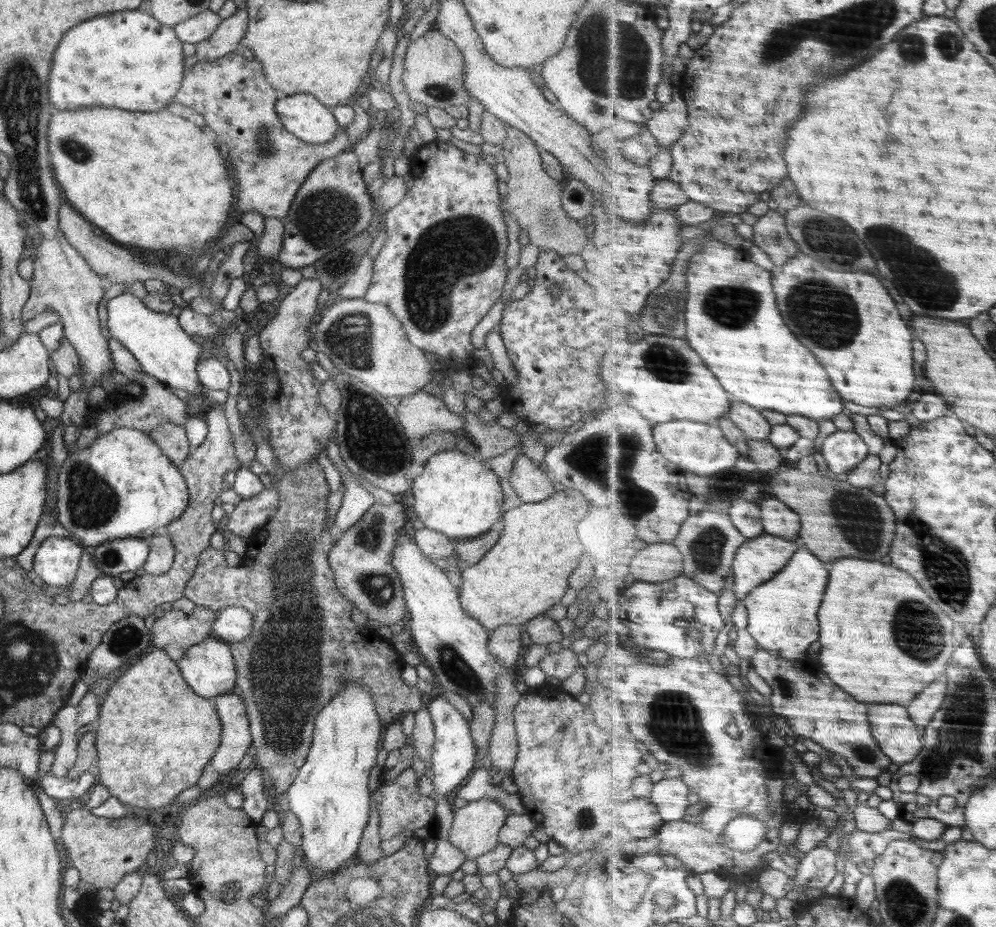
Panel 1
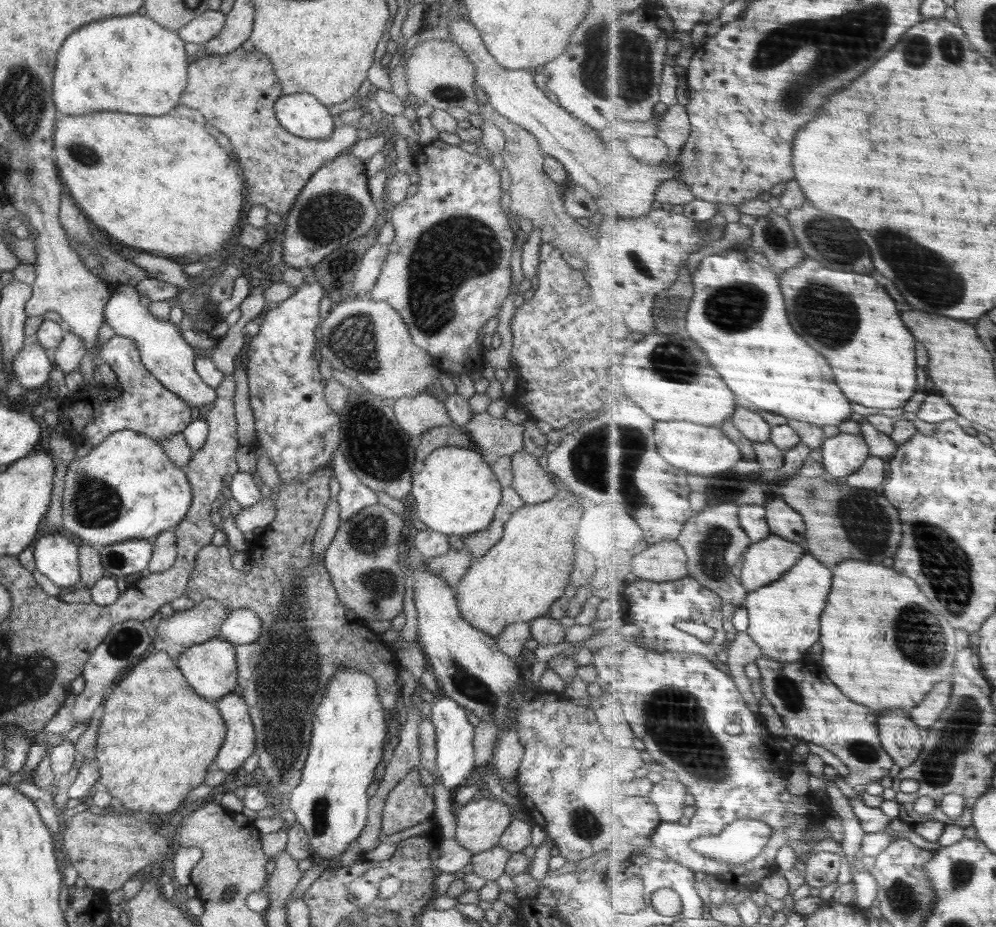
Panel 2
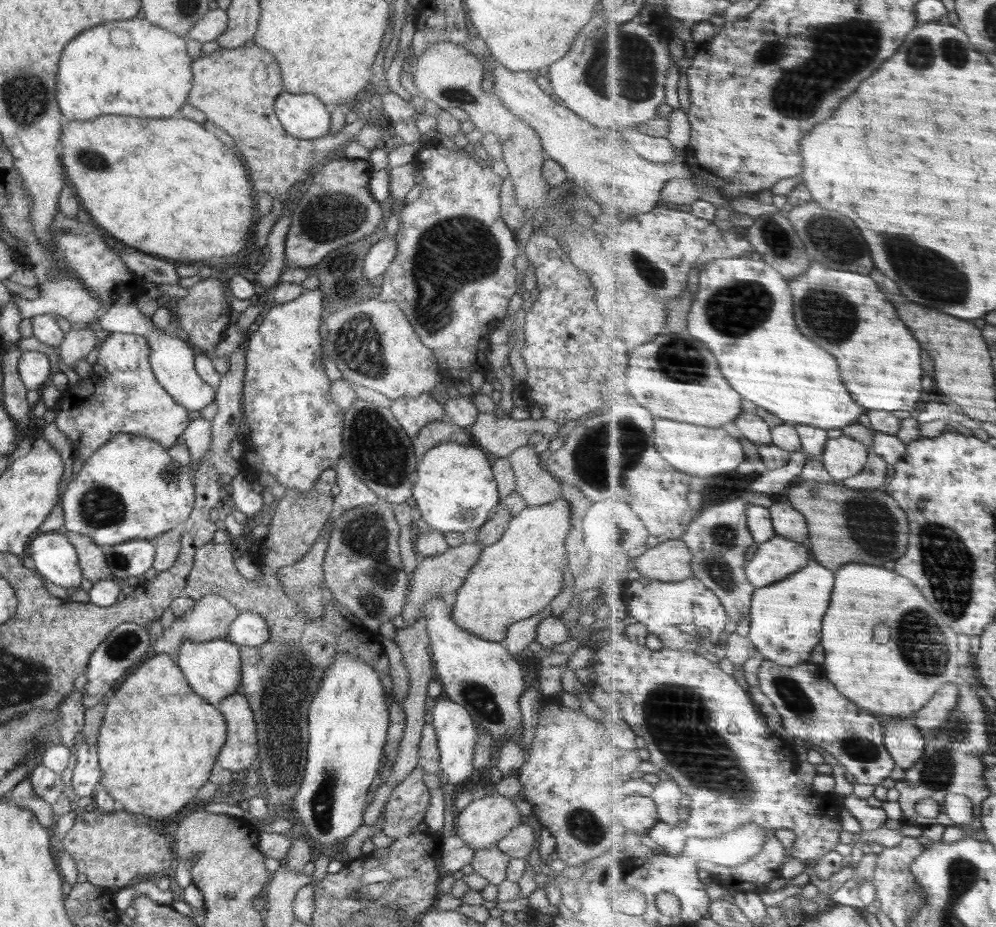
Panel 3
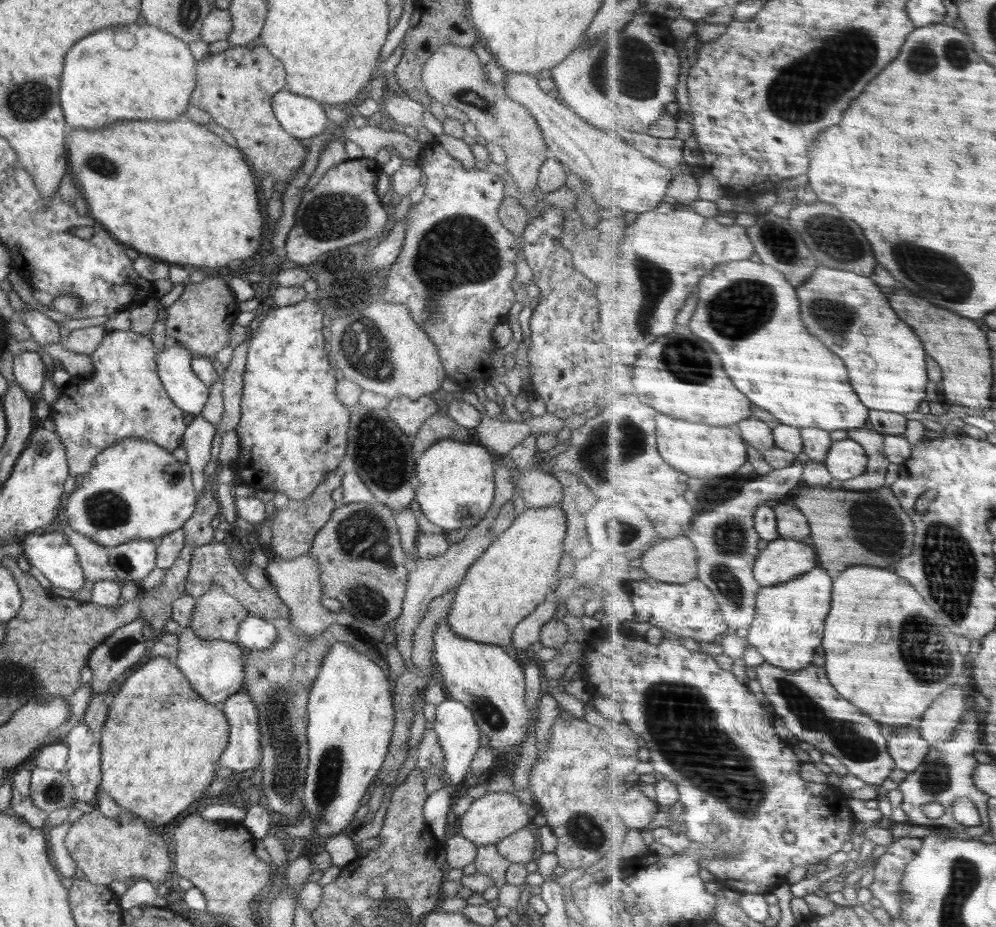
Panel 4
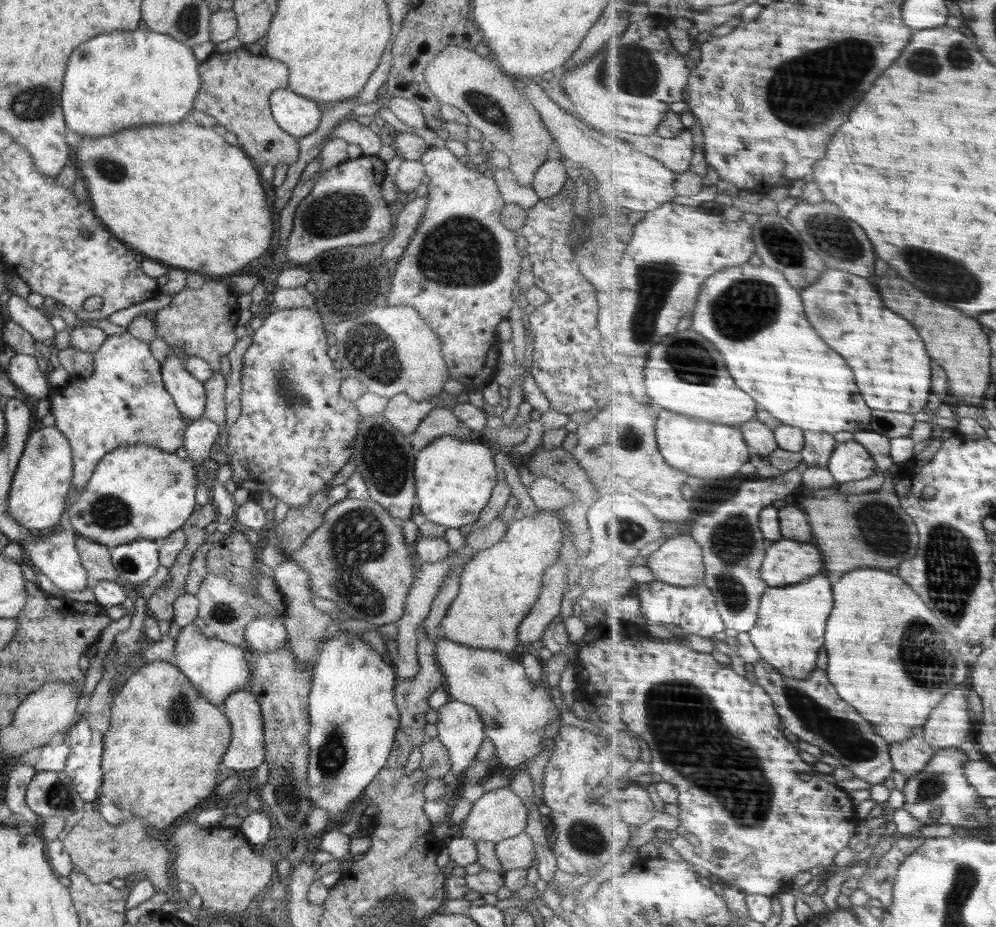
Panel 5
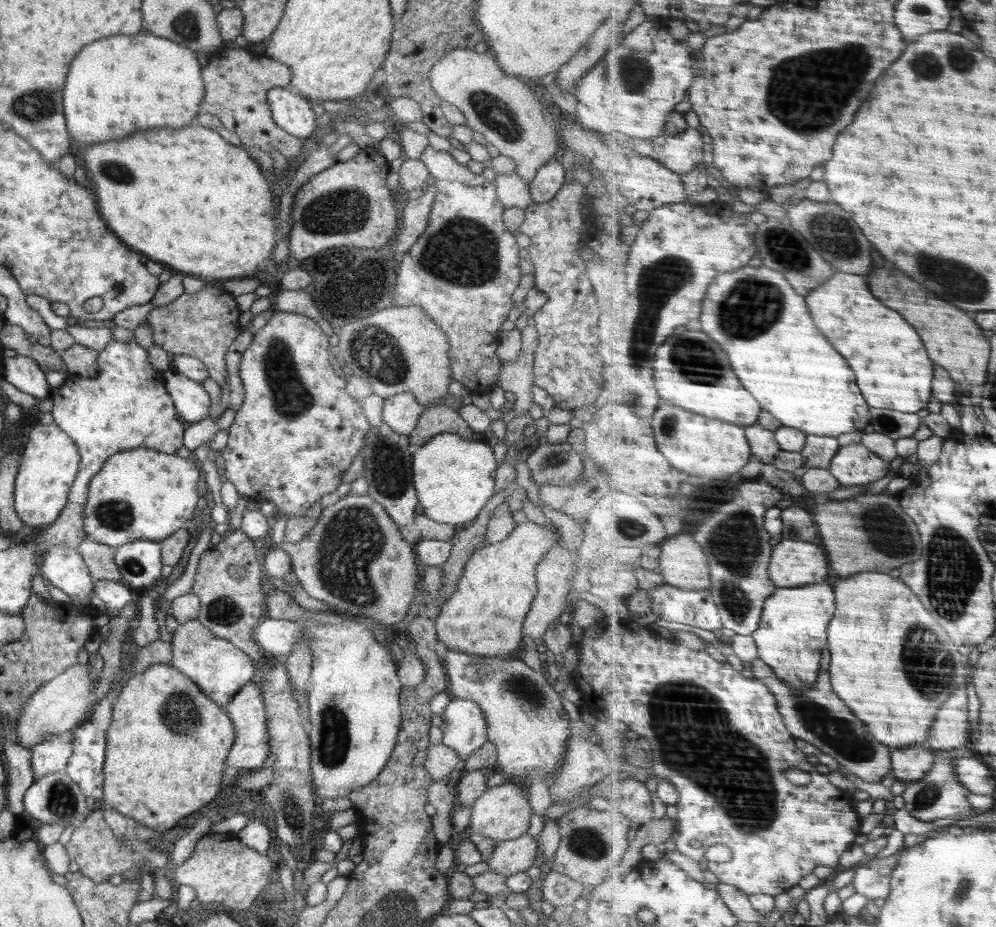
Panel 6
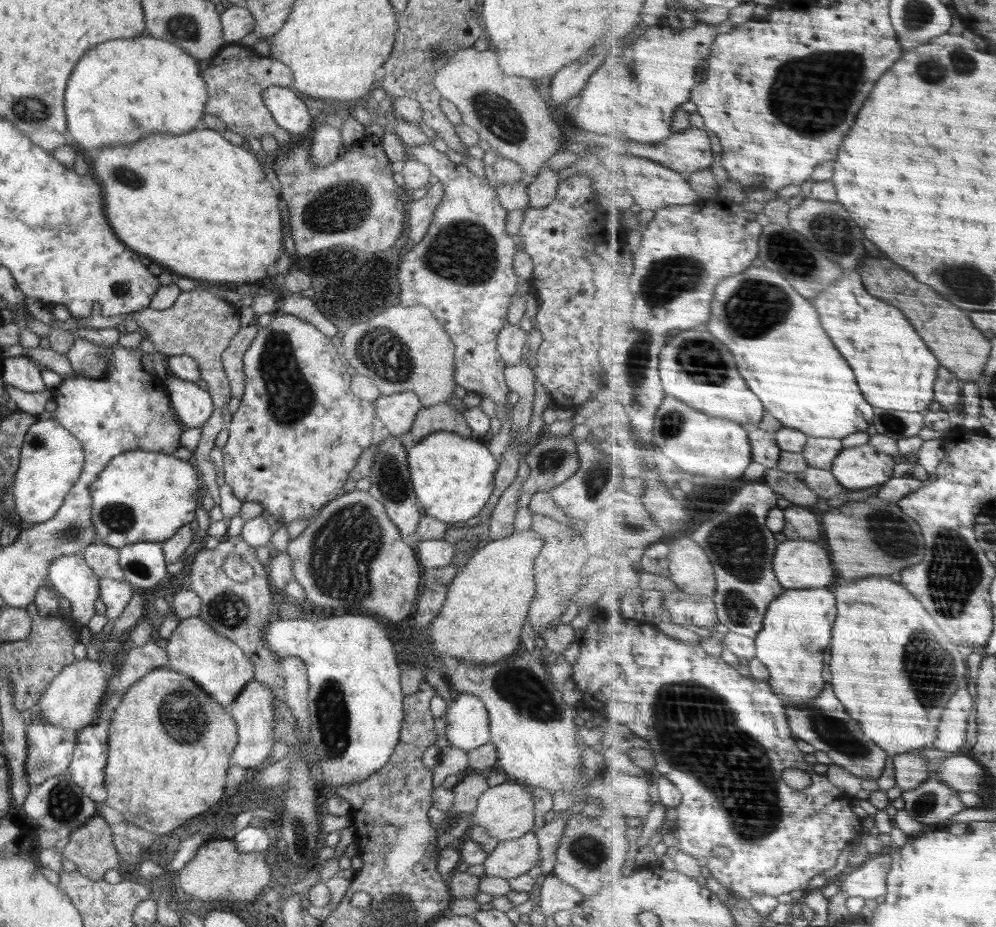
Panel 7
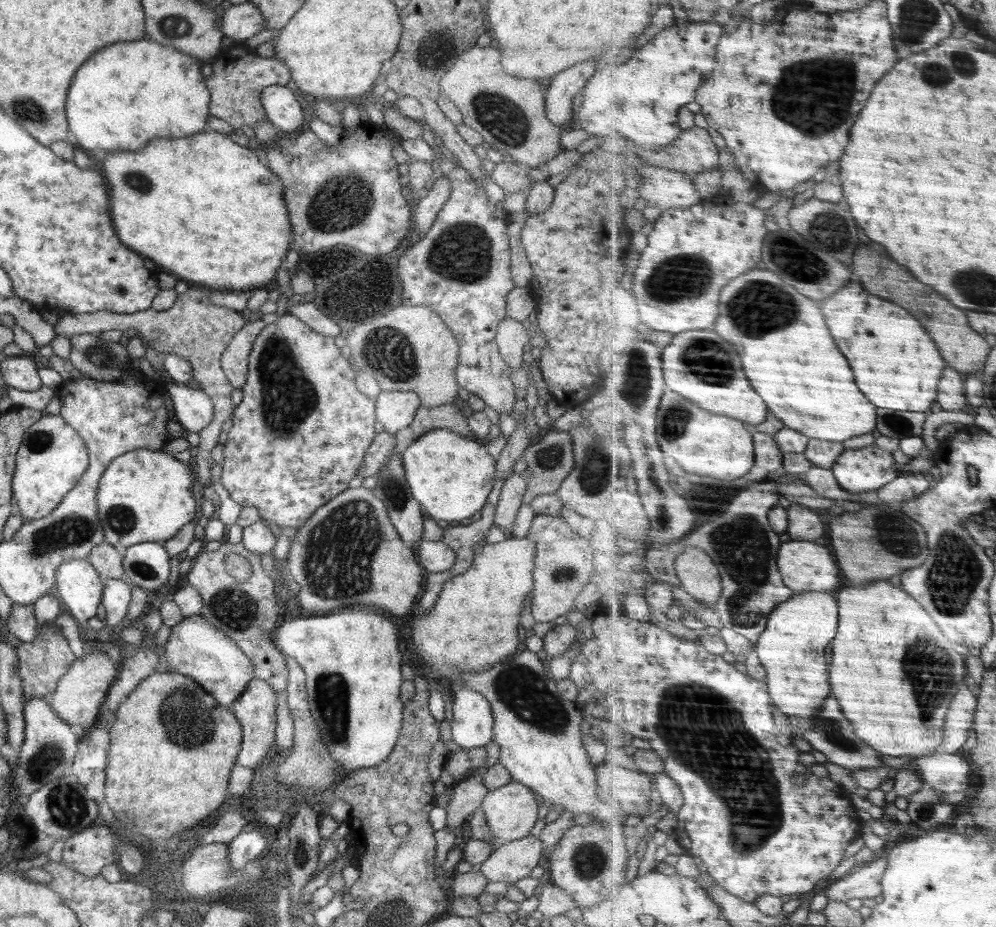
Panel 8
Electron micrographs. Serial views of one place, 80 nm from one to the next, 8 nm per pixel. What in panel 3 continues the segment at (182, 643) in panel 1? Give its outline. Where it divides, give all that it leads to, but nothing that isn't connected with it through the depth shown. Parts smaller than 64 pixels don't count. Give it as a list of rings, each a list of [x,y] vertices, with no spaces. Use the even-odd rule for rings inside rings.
[[[210,593],[206,597],[199,598],[195,601],[194,606],[189,608],[184,616],[175,618],[171,627],[164,628],[163,635],[154,638],[152,648],[156,654],[166,653],[176,664],[183,640],[190,639],[194,642],[206,642],[214,639],[229,638],[229,626],[231,622],[239,615],[239,610],[231,605],[223,596]]]

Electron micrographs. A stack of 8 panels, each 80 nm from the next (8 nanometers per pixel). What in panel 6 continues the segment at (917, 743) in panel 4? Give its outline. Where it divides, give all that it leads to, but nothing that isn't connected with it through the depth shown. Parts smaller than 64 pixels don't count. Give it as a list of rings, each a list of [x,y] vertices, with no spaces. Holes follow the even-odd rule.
[[[912,745],[893,751],[893,773],[908,787],[922,780],[938,761],[931,746]]]

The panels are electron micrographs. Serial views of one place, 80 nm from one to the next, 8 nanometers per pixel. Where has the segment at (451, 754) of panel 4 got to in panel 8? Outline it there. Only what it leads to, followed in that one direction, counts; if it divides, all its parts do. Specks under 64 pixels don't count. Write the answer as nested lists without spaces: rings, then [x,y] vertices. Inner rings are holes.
[[[458,676],[452,680],[452,740],[466,751],[486,746],[494,737],[494,717],[490,702],[482,694],[464,686]]]

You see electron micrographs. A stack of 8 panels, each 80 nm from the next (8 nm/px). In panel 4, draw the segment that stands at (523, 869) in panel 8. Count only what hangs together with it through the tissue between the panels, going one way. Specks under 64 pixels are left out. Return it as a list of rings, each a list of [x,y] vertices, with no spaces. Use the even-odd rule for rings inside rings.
[[[524,827],[498,841],[497,851],[507,858],[508,862],[526,865],[537,857],[538,838],[530,832],[528,827]]]

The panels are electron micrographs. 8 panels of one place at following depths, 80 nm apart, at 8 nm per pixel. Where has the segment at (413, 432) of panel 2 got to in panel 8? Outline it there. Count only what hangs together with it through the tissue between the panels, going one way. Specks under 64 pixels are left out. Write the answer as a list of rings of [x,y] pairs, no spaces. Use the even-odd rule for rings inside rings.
[[[381,391],[375,400],[375,416],[377,422],[386,429],[385,432],[395,435],[399,430],[411,426],[420,405],[420,397],[415,392]]]

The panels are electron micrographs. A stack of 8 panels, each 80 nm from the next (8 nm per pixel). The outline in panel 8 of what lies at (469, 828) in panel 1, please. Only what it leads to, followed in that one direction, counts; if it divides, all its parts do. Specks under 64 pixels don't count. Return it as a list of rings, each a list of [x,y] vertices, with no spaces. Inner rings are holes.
[[[512,780],[496,790],[488,791],[483,798],[480,810],[482,810],[487,820],[486,824],[495,838],[501,842],[510,842],[530,835],[530,830],[536,826],[536,820],[538,820],[538,803],[537,795],[531,788]]]

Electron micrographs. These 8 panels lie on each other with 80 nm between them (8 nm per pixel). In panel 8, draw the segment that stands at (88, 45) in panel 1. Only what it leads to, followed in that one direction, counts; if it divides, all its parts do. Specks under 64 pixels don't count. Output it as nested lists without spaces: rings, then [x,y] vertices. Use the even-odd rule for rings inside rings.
[[[148,38],[111,43],[86,60],[72,78],[65,115],[71,139],[85,152],[98,150],[142,150],[152,138],[184,138],[210,131],[208,126],[211,94],[205,84],[201,66],[205,61],[194,55],[164,46]]]

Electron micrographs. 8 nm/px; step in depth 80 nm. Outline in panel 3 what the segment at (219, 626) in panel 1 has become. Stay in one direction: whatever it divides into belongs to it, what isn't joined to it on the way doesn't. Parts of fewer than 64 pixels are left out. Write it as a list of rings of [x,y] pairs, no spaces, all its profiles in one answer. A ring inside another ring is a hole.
[[[240,612],[229,626],[230,642],[239,646],[258,647],[268,642],[268,623],[254,612]]]

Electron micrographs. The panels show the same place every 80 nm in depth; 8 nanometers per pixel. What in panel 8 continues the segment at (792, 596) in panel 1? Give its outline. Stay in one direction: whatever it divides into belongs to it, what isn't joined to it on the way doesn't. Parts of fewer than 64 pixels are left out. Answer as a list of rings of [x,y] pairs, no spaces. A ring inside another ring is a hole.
[[[832,592],[795,593],[772,613],[768,628],[756,646],[756,652],[767,671],[767,682],[774,702],[790,718],[796,734],[813,728],[832,684],[828,676],[826,650],[838,634],[840,606]]]

